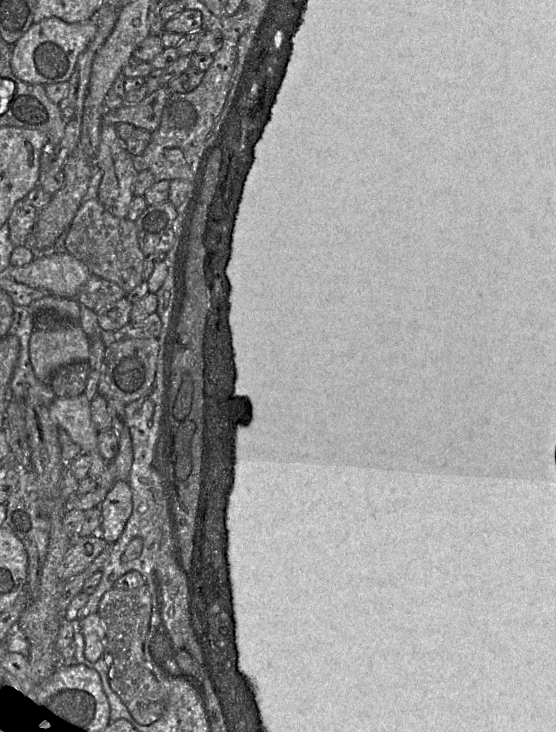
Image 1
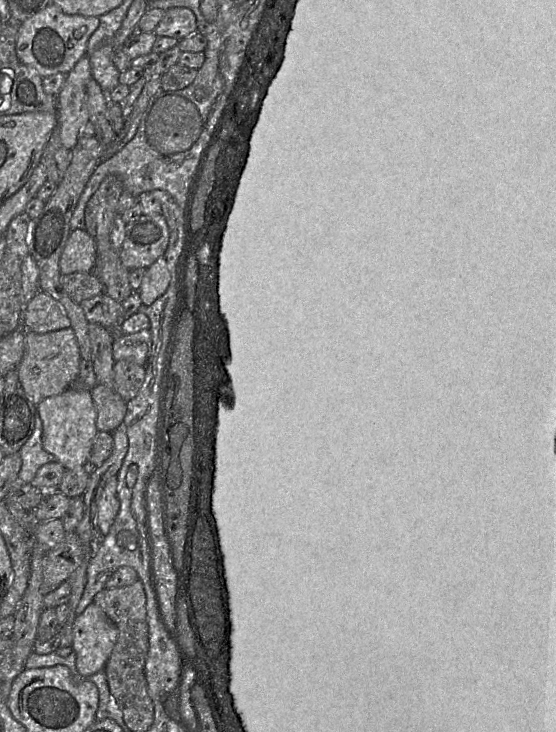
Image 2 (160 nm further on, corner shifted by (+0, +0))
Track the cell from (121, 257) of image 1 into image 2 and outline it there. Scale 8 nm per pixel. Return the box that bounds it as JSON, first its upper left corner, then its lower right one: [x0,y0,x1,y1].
[92,249,133,304]

